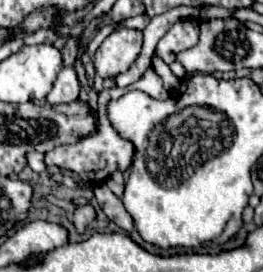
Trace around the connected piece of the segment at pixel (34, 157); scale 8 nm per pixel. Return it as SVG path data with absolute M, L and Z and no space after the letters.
M28 152L26 154L26 160L28 160L28 166L34 170L34 172L44 172L46 170L46 164L44 164L44 156L40 152Z

